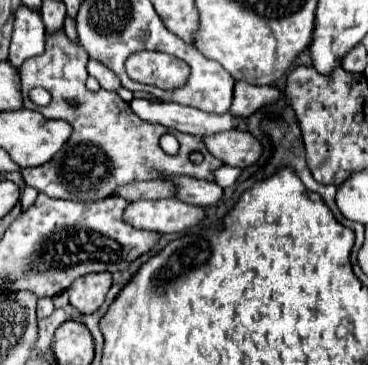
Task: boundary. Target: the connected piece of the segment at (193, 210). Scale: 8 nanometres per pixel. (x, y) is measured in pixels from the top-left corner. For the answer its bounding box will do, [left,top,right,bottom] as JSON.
[124,200,206,232]

